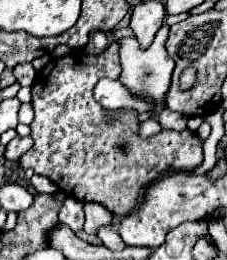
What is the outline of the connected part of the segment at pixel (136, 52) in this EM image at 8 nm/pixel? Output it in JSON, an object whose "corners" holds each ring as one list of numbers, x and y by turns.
{"corners":[[164,24,158,30,154,42,146,50,140,50,136,46,136,38,120,38,120,40,116,40,120,44,120,64,122,64,122,72,120,72,118,80,132,94,144,96,144,98,148,98,152,102,158,102,158,106,156,106,158,112,162,112,166,108,166,94,170,90,170,80,172,80,172,72,174,72,174,60,166,52,166,38,168,38,168,26]]}

